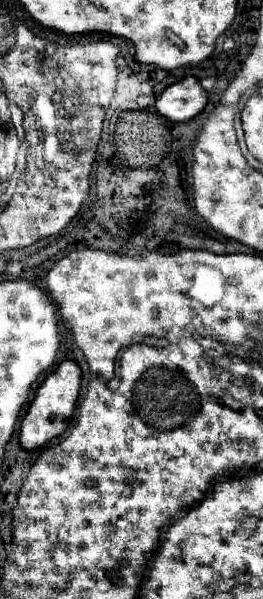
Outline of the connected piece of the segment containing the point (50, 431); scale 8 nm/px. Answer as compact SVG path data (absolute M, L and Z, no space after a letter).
M63 361L57 367L57 371L53 371L43 381L43 385L37 389L37 395L35 395L27 415L21 421L19 439L21 439L23 449L31 451L31 449L43 447L47 441L51 441L53 437L61 435L67 429L69 419L71 419L73 409L75 409L75 403L77 403L77 397L79 397L79 387L81 387L81 369L75 361Z

